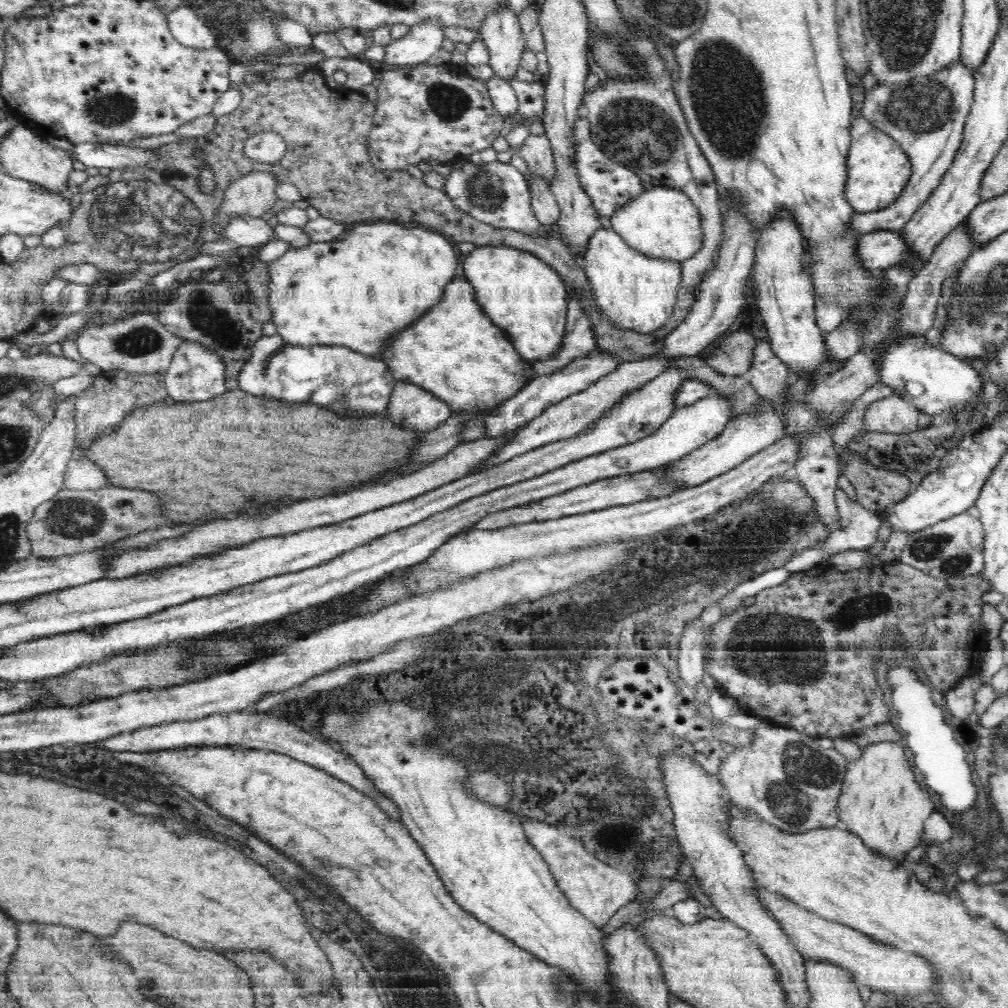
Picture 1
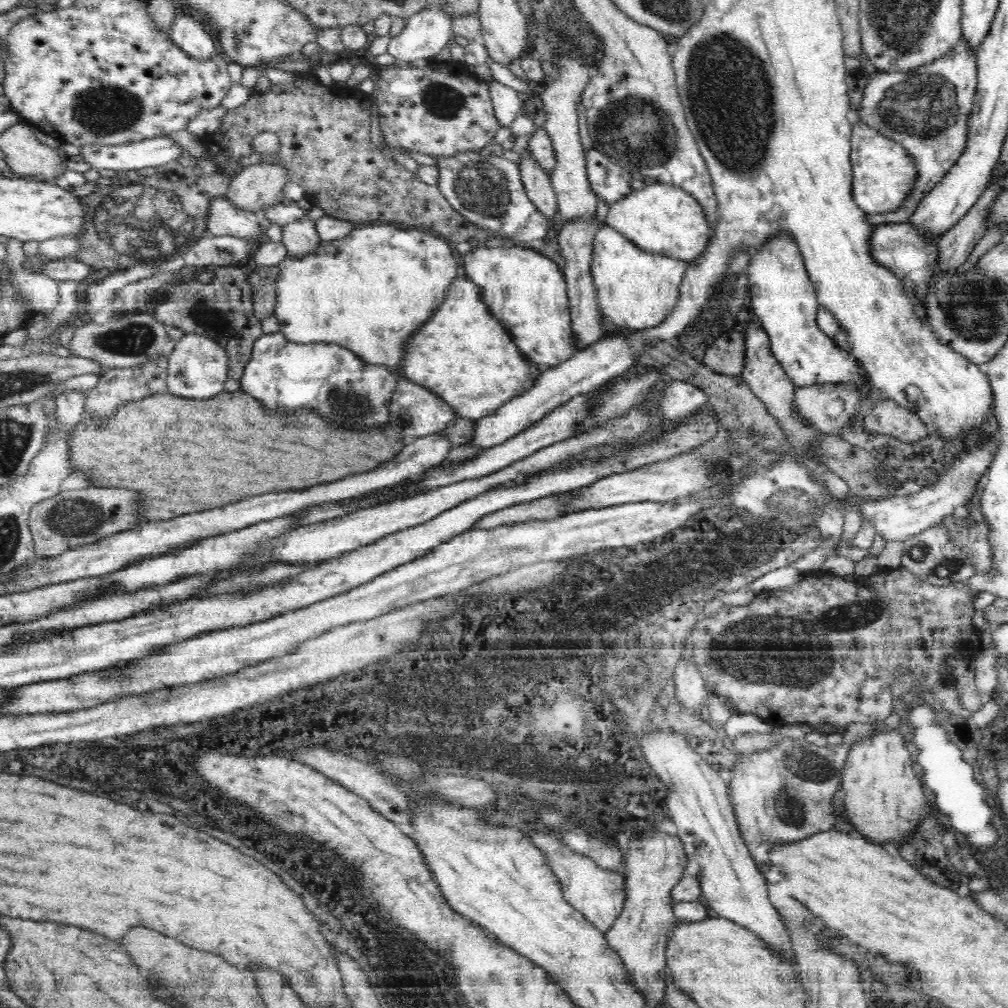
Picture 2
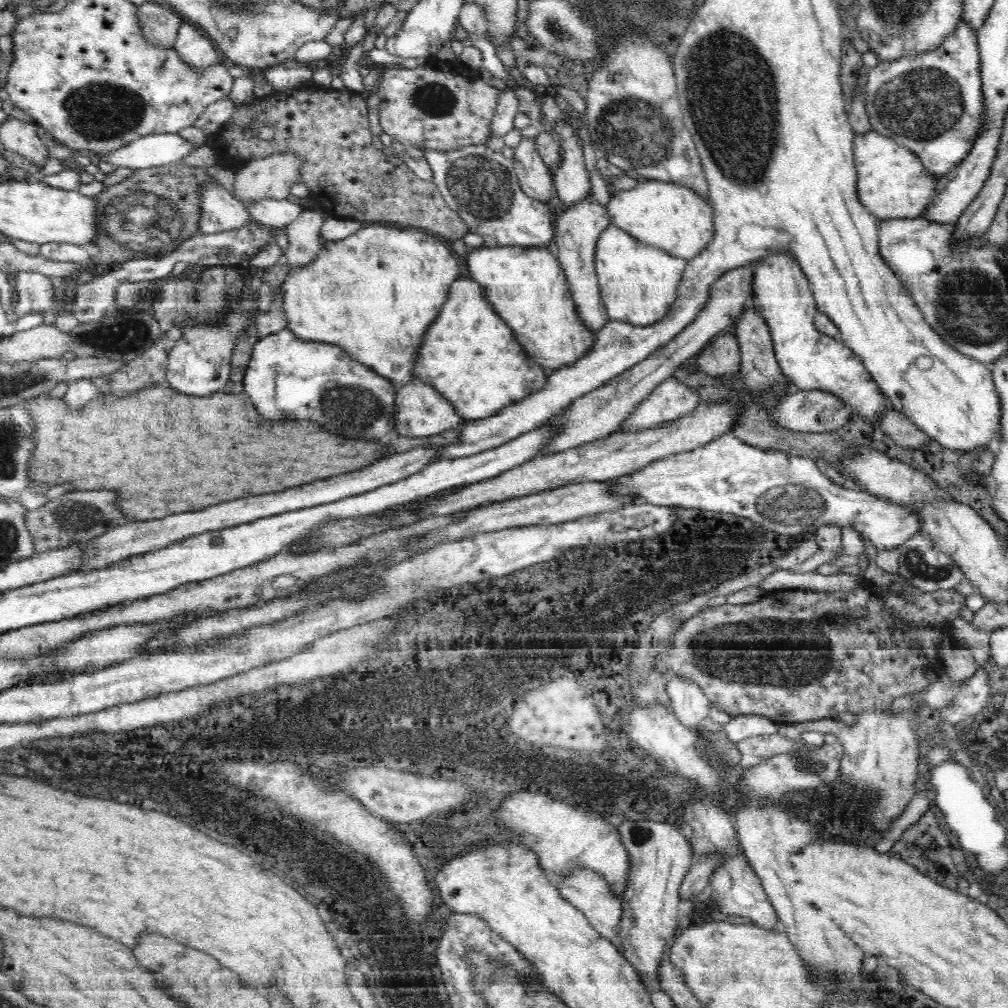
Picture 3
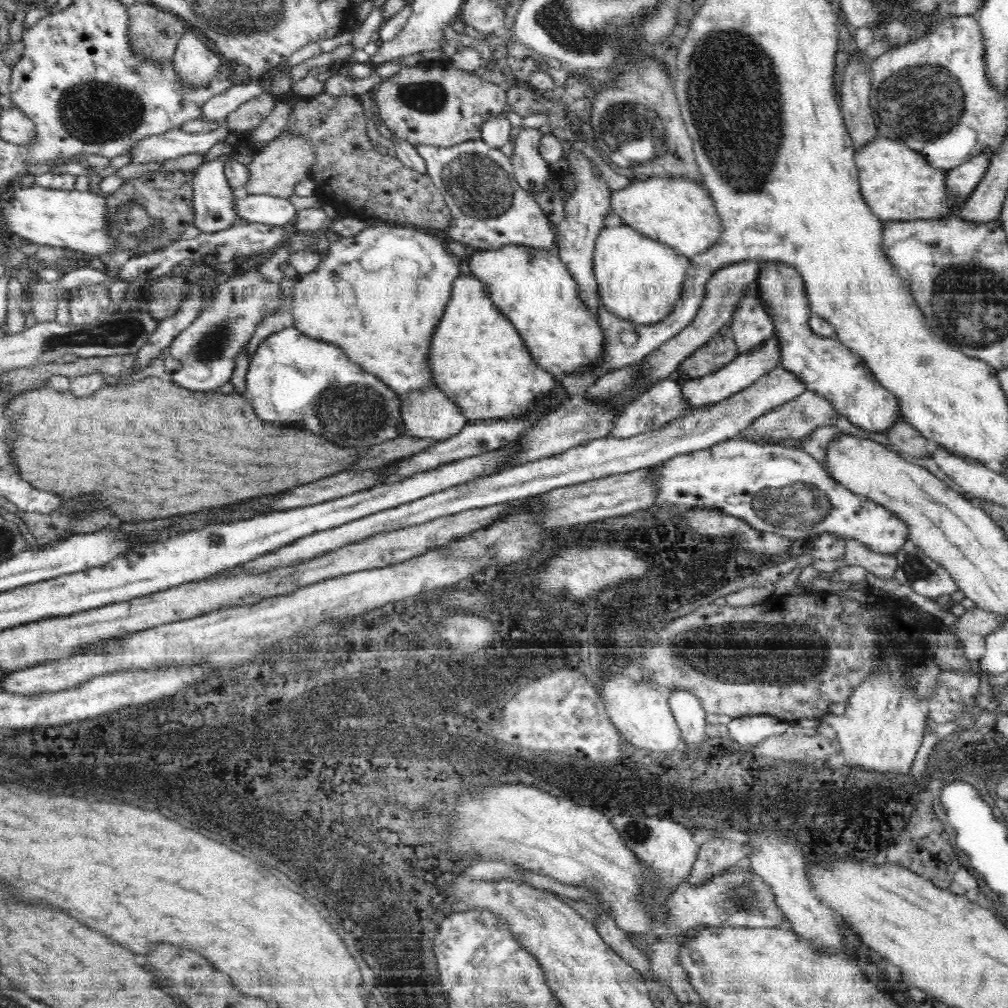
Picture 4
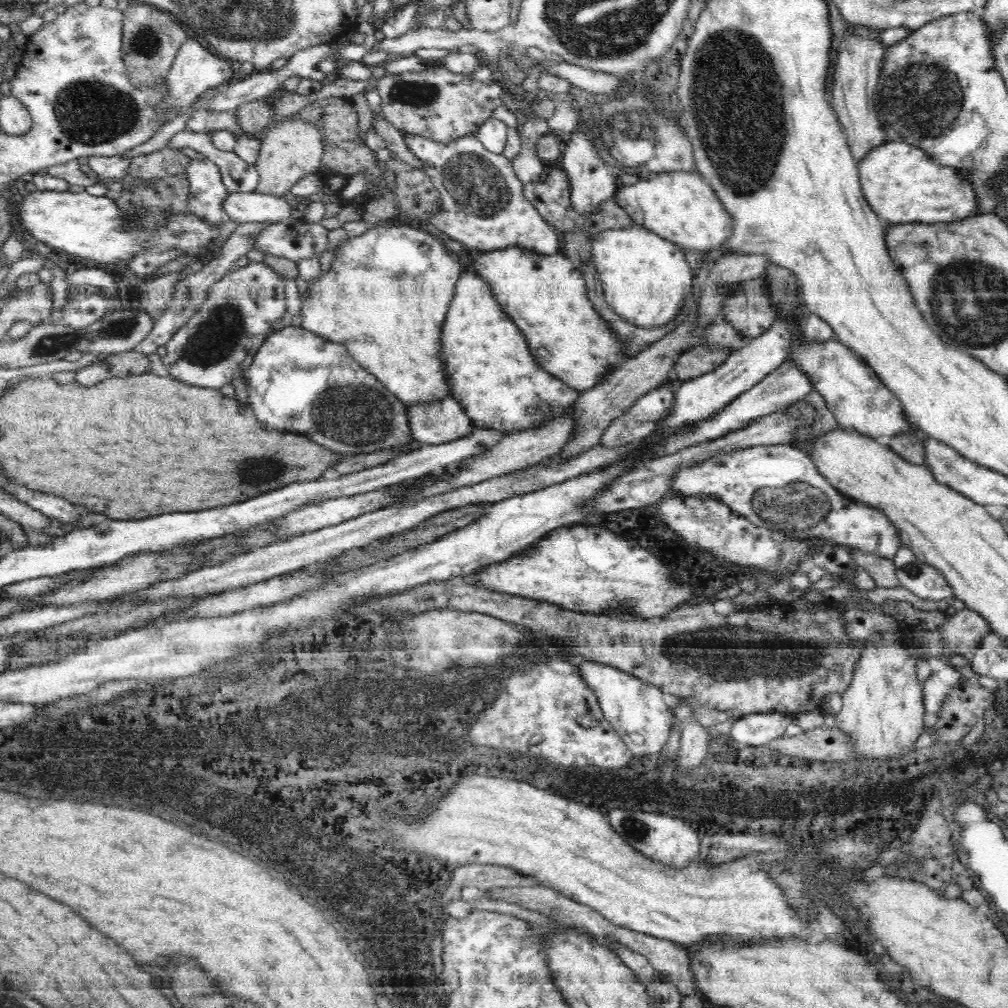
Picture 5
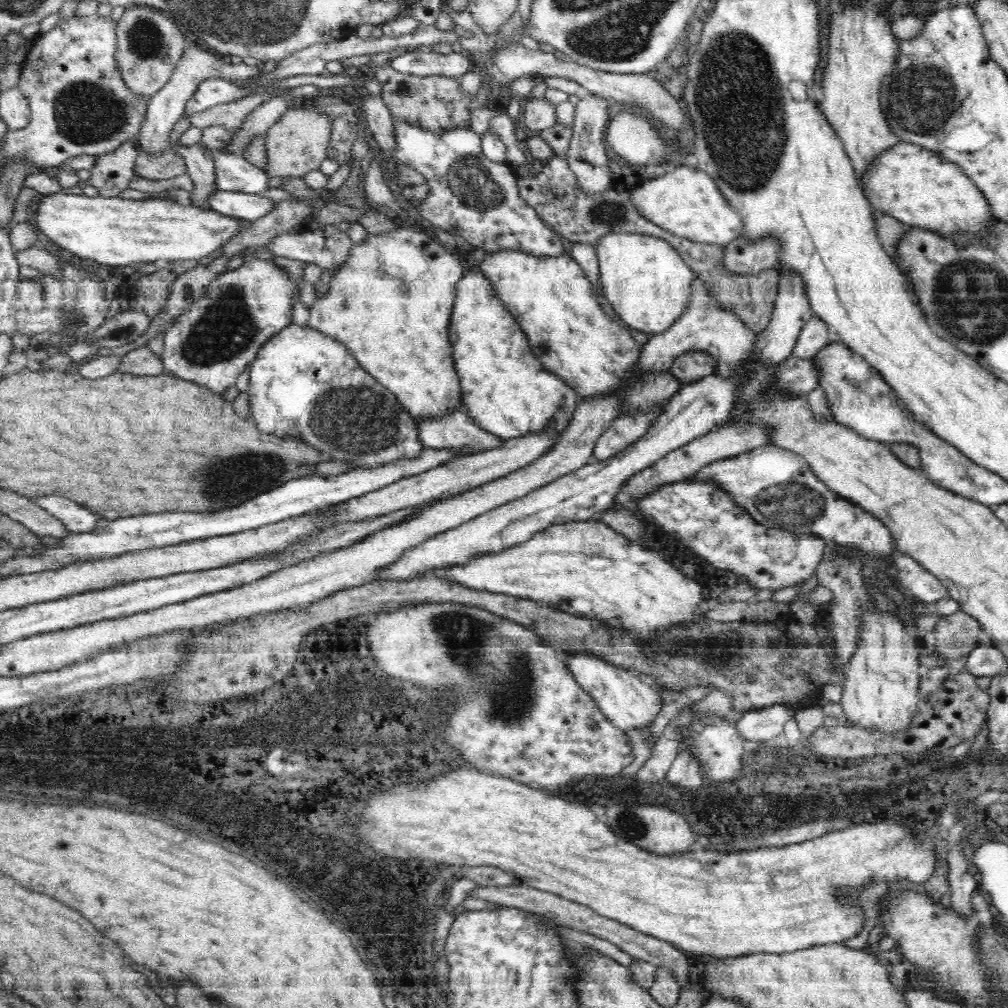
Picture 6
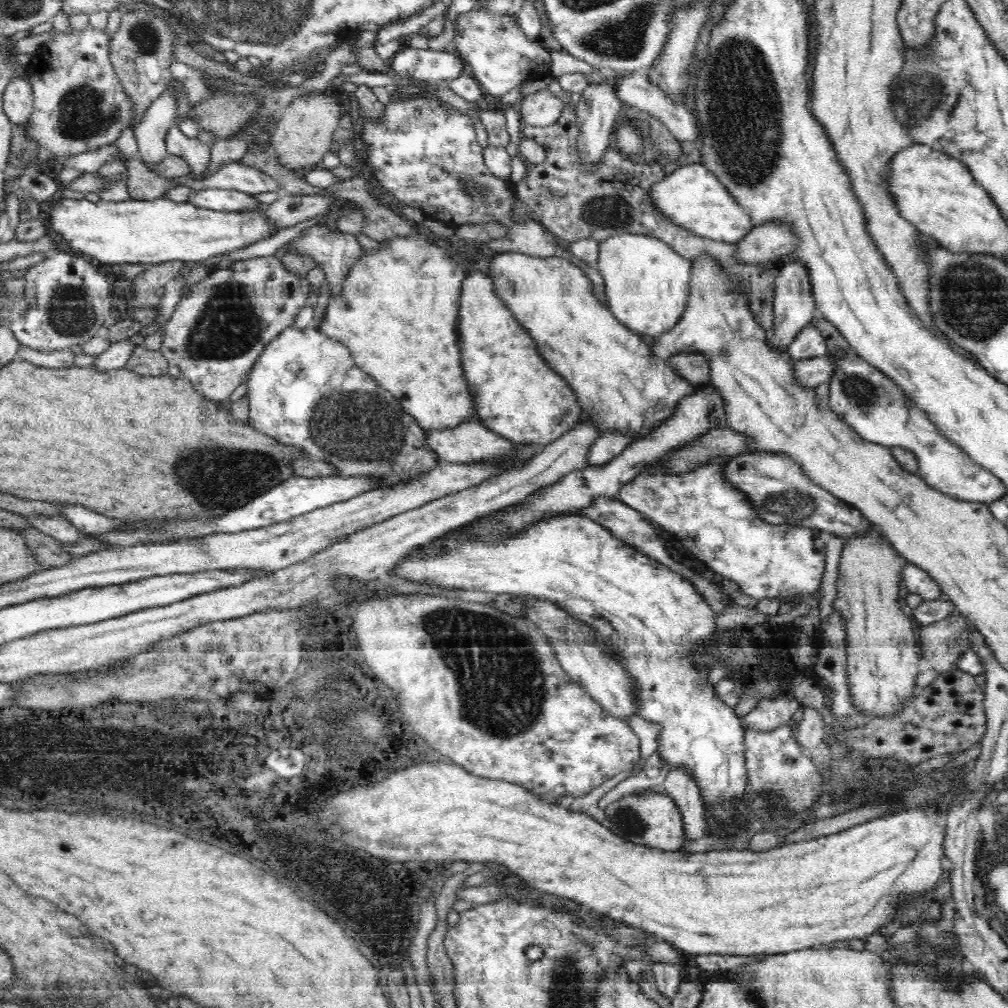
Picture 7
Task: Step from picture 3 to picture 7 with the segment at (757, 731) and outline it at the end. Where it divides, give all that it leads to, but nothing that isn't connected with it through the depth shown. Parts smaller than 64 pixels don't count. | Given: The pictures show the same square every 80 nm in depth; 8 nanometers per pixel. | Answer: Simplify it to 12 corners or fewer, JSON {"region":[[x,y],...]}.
{"region":[[792,694],[760,702],[742,719],[768,732],[786,725],[800,704]]}

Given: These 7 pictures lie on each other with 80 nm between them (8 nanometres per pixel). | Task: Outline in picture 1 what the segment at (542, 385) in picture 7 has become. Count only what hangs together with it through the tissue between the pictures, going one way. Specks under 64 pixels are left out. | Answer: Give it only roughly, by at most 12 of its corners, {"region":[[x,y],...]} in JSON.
{"region":[[465,277],[384,354],[455,414],[495,410],[531,364]]}

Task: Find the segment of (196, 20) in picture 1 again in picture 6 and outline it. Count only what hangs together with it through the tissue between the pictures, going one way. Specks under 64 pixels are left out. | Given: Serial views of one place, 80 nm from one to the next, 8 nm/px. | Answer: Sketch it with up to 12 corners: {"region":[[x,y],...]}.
{"region":[[190,46],[148,101],[137,143],[164,154],[170,130],[207,78],[244,82],[259,66],[225,64]]}

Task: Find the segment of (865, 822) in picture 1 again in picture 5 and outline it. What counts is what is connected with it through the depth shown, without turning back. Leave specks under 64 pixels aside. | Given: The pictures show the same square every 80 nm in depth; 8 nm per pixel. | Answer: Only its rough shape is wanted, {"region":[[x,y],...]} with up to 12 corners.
{"region":[[869,634],[838,729],[864,759],[914,749],[921,657]]}

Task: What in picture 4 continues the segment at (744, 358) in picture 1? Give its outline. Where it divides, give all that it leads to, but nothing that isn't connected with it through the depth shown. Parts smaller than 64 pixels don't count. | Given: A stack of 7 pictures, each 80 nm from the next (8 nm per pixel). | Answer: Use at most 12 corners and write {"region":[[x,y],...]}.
{"region":[[729,333],[710,339],[680,363],[697,379],[740,354]]}

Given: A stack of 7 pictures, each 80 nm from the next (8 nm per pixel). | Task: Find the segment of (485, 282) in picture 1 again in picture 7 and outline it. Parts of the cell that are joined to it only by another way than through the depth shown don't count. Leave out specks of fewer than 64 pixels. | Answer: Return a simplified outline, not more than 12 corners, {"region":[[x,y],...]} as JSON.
{"region":[[560,255],[495,293],[600,434],[634,442],[693,385]]}

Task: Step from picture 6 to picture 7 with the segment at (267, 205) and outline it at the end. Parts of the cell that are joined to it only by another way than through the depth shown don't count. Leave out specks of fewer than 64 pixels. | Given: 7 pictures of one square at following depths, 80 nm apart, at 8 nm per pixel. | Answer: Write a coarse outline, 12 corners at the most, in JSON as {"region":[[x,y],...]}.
{"region":[[224,188],[191,192],[200,208],[246,212],[262,205],[247,192]]}

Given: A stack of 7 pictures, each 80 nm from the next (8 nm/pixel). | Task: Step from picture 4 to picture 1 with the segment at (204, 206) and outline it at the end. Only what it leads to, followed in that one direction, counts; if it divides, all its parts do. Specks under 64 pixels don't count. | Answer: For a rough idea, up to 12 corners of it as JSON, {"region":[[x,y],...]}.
{"region":[[262,217],[234,218],[223,235],[238,246],[276,238]]}

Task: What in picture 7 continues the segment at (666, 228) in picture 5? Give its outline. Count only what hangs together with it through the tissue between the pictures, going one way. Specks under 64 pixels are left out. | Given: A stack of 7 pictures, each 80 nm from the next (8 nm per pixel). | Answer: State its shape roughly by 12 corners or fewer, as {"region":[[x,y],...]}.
{"region":[[698,162],[653,183],[653,210],[677,228],[734,244],[748,213]]}

